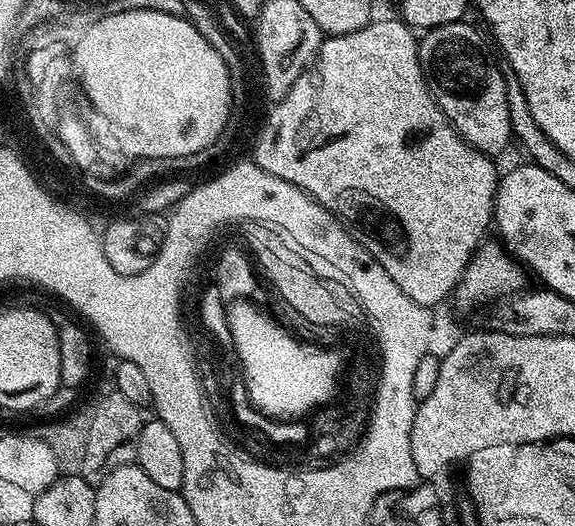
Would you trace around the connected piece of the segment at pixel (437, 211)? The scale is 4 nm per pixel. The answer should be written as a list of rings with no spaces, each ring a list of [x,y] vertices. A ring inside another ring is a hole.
[[[396,17],[379,19],[367,23],[354,33],[334,35],[321,42],[316,58],[310,66],[302,72],[298,81],[294,81],[284,98],[275,104],[276,108],[267,112],[264,137],[260,142],[260,150],[254,154],[254,161],[262,169],[266,169],[266,173],[274,173],[274,177],[290,181],[290,185],[302,189],[310,198],[328,208],[355,235],[356,240],[370,253],[370,257],[374,257],[374,261],[378,261],[378,265],[382,265],[386,273],[390,273],[394,285],[398,285],[398,289],[402,289],[402,293],[406,293],[410,301],[418,301],[418,305],[432,309],[435,308],[435,303],[442,302],[447,295],[449,298],[455,292],[476,248],[485,242],[487,235],[484,234],[493,226],[498,170],[496,171],[495,165],[492,164],[495,163],[493,156],[484,155],[470,146],[449,123],[444,110],[437,105],[432,90],[428,88],[428,81],[424,78],[418,39],[413,28]]]

